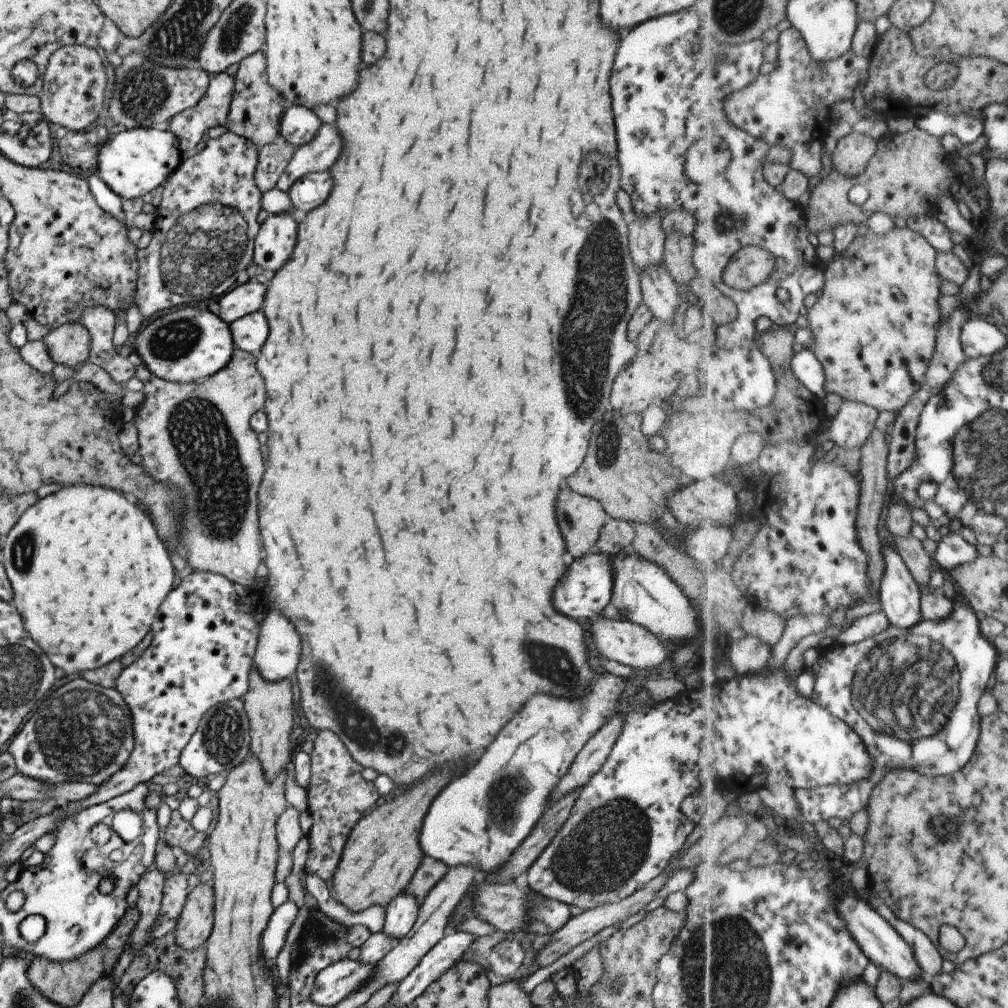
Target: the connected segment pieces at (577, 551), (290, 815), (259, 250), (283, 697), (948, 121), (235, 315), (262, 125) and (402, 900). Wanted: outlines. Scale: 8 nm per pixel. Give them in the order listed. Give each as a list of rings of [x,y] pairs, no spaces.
[[[564,488],[556,498],[556,518],[568,552],[579,559],[594,550],[608,517],[602,503],[595,498]]]
[[[292,805],[284,811],[277,820],[276,838],[278,843],[278,858],[275,868],[275,882],[284,883],[292,870],[292,851],[303,837],[298,822],[300,812]]]
[[[290,211],[279,212],[266,218],[255,236],[253,262],[276,272],[288,260],[288,256],[292,256],[298,230],[296,216],[299,214]]]
[[[253,666],[249,672],[249,687],[242,698],[244,708],[246,709],[247,717],[249,718],[249,727],[251,730],[251,754],[256,755],[256,758],[261,762],[265,777],[271,781],[290,760],[291,747],[293,741],[291,732],[297,725],[294,722],[294,700],[292,699],[292,685],[289,678],[283,678],[277,681],[269,681],[265,679],[258,669]]]
[[[931,112],[928,116],[917,118],[916,126],[939,137],[954,134],[964,144],[978,145],[982,134],[985,134],[985,121],[966,116],[966,113]]]
[[[252,278],[221,296],[221,300],[218,301],[220,305],[218,316],[225,323],[230,324],[250,312],[256,312],[262,308],[264,294],[266,294],[266,286],[258,284],[257,279]]]
[[[256,51],[239,62],[233,99],[225,124],[228,131],[251,140],[259,150],[272,141],[281,140],[279,124],[288,105],[284,95],[269,83],[266,67],[266,57],[261,51]]]
[[[404,890],[385,906],[385,923],[382,931],[386,936],[391,936],[399,942],[410,932],[418,911],[419,902],[416,897]]]

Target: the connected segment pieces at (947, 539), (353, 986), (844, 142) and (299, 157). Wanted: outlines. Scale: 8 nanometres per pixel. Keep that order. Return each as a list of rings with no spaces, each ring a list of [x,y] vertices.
[[[955,528],[944,531],[934,559],[944,570],[952,572],[963,564],[974,562],[980,556],[979,548],[966,540],[963,534],[958,534]]]
[[[342,959],[317,974],[311,999],[323,1007],[335,1007],[343,998],[359,990],[373,978],[375,964]]]
[[[853,131],[839,141],[832,160],[834,168],[845,175],[858,176],[867,170],[879,151],[880,140],[868,134]]]
[[[322,125],[306,144],[296,148],[276,187],[288,192],[299,178],[318,170],[328,170],[338,160],[340,150],[342,138],[336,128]]]

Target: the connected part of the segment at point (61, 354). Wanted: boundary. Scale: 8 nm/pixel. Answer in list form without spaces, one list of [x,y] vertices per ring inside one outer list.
[[[80,322],[52,329],[43,341],[55,364],[78,368],[89,359],[91,336]]]

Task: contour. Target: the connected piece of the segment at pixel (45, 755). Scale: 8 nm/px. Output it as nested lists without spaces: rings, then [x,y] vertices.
[[[82,677],[73,678],[56,690],[52,690],[52,694],[40,702],[30,720],[11,738],[6,747],[14,756],[17,772],[21,775],[47,783],[78,781],[92,783],[99,787],[126,764],[133,751],[131,708],[115,688],[107,689],[92,684]]]

